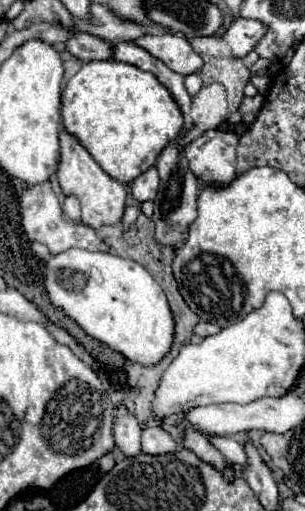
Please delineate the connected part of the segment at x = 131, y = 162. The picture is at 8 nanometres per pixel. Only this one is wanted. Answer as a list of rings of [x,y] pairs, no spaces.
[[[94,60],[86,62],[66,84],[62,96],[62,124],[66,132],[76,136],[84,144],[84,148],[104,168],[106,174],[126,184],[154,166],[156,156],[166,148],[166,144],[178,138],[184,126],[184,116],[170,90],[160,84],[152,72],[144,72],[134,64],[118,60]]]

